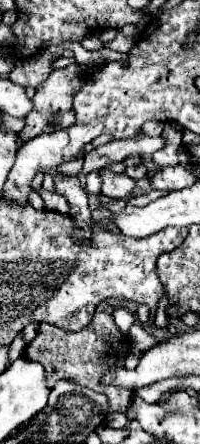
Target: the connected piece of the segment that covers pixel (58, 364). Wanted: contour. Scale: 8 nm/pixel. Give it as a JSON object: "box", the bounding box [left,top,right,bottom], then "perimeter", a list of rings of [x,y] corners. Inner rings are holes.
{"box":[25,301,133,413],"perimeter":[[[103,301],[95,309],[91,323],[87,327],[83,327],[81,331],[67,331],[67,329],[61,329],[57,325],[51,325],[51,323],[41,323],[37,337],[27,345],[25,355],[31,361],[43,363],[43,367],[47,371],[49,387],[53,387],[59,379],[75,379],[77,383],[83,383],[85,387],[89,387],[97,393],[105,393],[109,397],[109,403],[111,403],[109,411],[125,413],[125,409],[131,403],[133,391],[119,391],[117,387],[111,387],[111,391],[103,391],[101,375],[103,375],[103,365],[107,361],[123,363],[123,359],[129,355],[129,351],[131,351],[129,341],[119,333],[117,325],[113,321],[113,307]]]}

